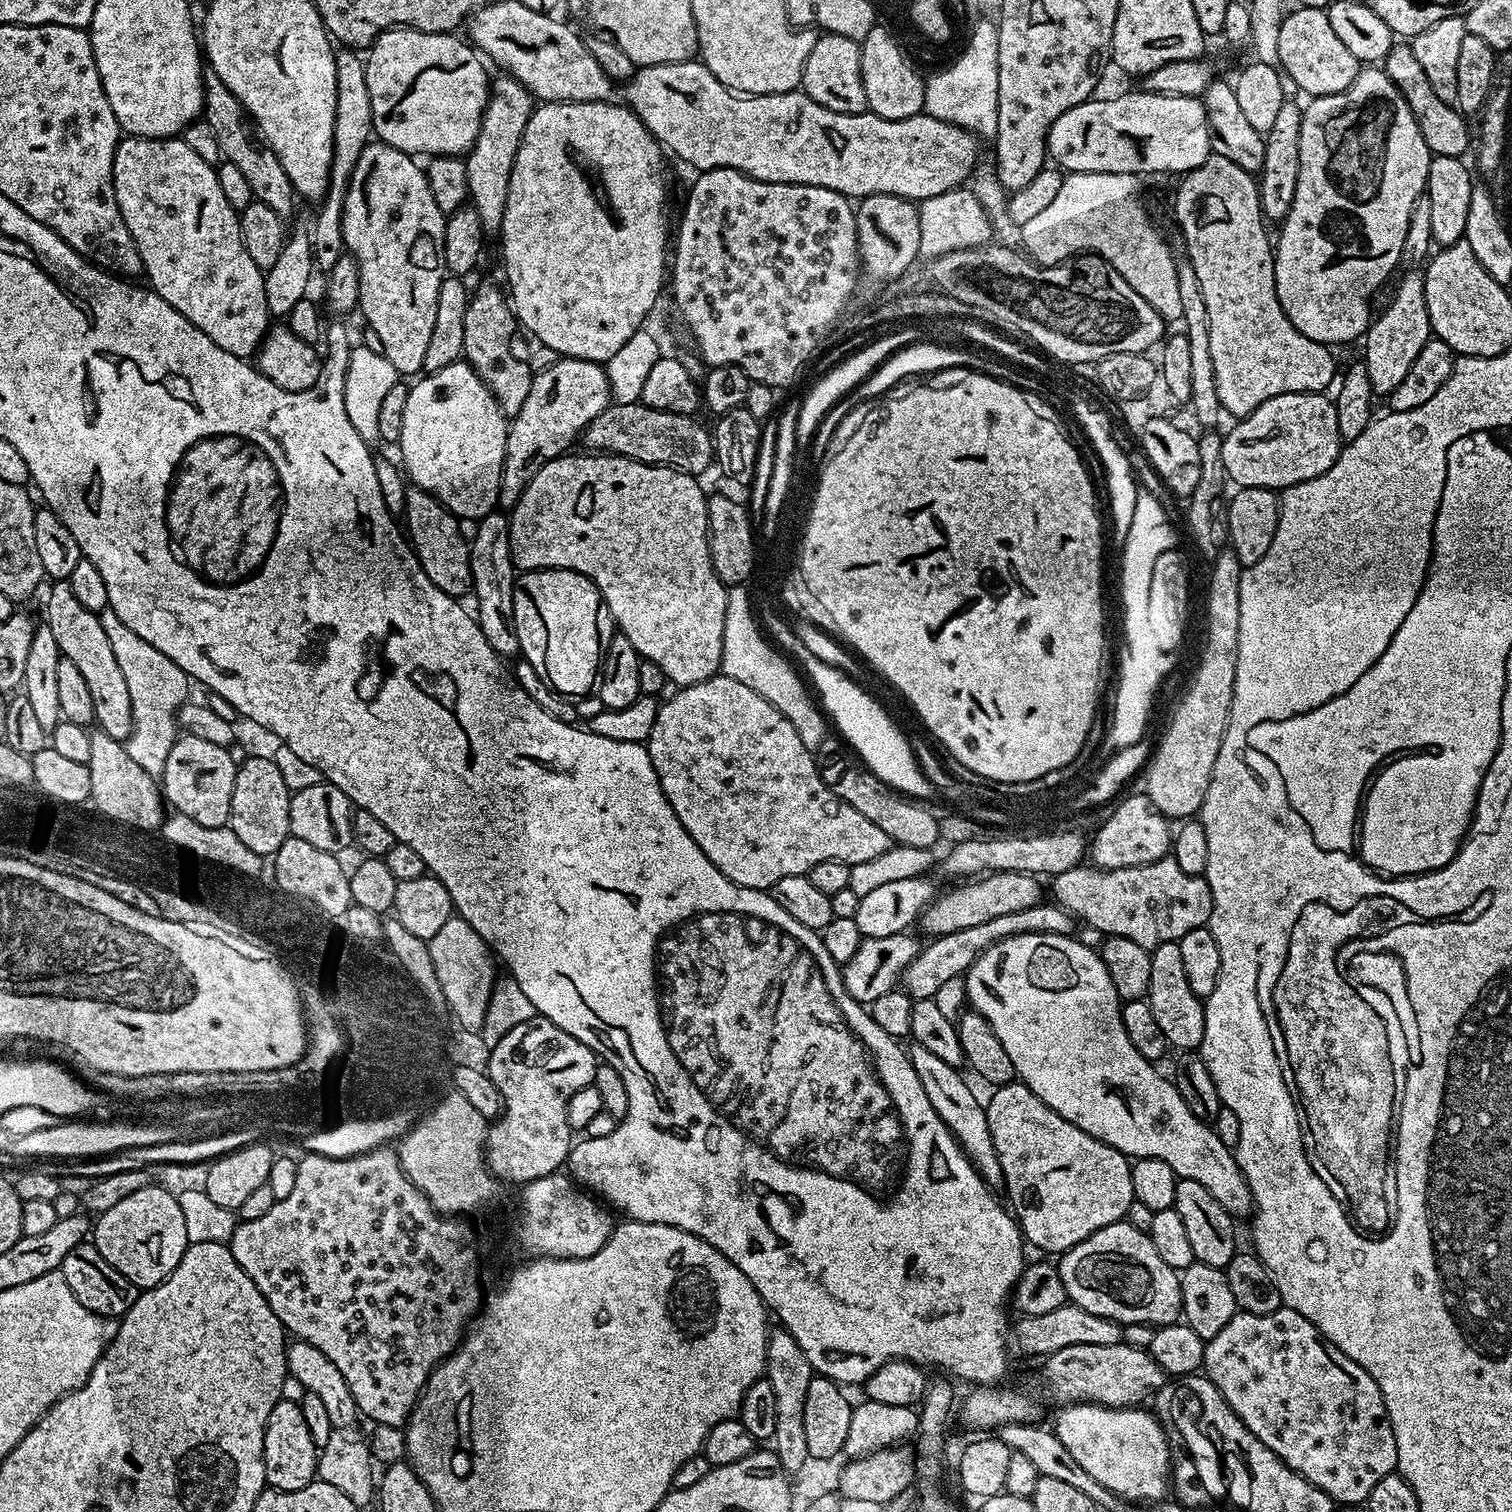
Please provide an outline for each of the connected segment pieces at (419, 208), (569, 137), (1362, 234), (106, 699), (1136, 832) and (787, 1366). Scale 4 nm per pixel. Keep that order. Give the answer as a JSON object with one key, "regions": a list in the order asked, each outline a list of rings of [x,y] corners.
{"regions":[[[[369,142],[362,150],[358,162],[354,166],[354,174],[348,183],[348,189],[344,195],[344,213],[342,214],[342,234],[344,235],[344,247],[351,255],[355,256],[358,264],[358,278],[360,279],[360,302],[358,312],[364,315],[367,327],[382,342],[383,356],[388,359],[390,366],[401,376],[415,377],[424,372],[426,362],[426,349],[430,343],[430,334],[434,330],[434,317],[438,311],[438,290],[442,290],[442,282],[446,278],[444,266],[444,222],[446,214],[438,210],[438,202],[434,202],[434,194],[430,194],[430,182],[428,173],[423,167],[415,164],[413,157],[407,152],[398,150],[394,146],[383,142]]],[[[544,102],[533,111],[530,122],[526,122],[526,130],[514,158],[514,170],[510,174],[510,194],[498,239],[500,252],[504,255],[504,276],[508,279],[506,288],[519,327],[537,336],[536,340],[554,350],[557,357],[607,362],[634,337],[636,331],[645,327],[644,319],[651,314],[660,296],[660,287],[663,284],[665,287],[666,265],[670,260],[670,234],[668,238],[668,220],[664,217],[664,203],[668,200],[668,172],[664,169],[664,156],[666,152],[661,141],[636,117],[631,107],[623,103]]],[[[1364,66],[1360,73],[1350,82],[1346,90],[1338,94],[1326,94],[1307,101],[1303,109],[1300,121],[1302,130],[1300,131],[1300,141],[1298,142],[1298,190],[1294,190],[1294,202],[1290,206],[1288,216],[1279,225],[1280,237],[1274,240],[1274,282],[1278,290],[1278,302],[1282,302],[1282,310],[1286,318],[1298,330],[1298,334],[1306,334],[1319,344],[1337,346],[1336,344],[1348,344],[1351,340],[1359,341],[1368,330],[1370,315],[1368,316],[1368,303],[1372,300],[1372,295],[1383,286],[1388,280],[1388,275],[1396,268],[1396,263],[1401,263],[1404,255],[1404,243],[1406,242],[1406,230],[1410,226],[1410,214],[1414,210],[1414,202],[1422,195],[1425,195],[1428,187],[1428,171],[1432,161],[1432,151],[1426,146],[1426,138],[1422,138],[1422,130],[1418,130],[1418,122],[1406,106],[1398,86],[1387,74],[1383,67]]],[[[58,580],[51,585],[48,601],[44,604],[43,623],[54,633],[60,647],[61,657],[74,666],[78,666],[82,679],[90,690],[90,698],[94,698],[95,723],[99,731],[110,734],[110,738],[124,742],[132,734],[132,703],[130,689],[126,686],[126,678],[118,667],[118,658],[114,658],[114,650],[110,647],[110,638],[106,638],[106,630],[102,630],[102,622],[97,613],[86,610],[82,602],[74,595],[67,580]]],[[[1147,795],[1128,796],[1108,817],[1090,840],[1090,860],[1098,868],[1142,866],[1165,859],[1172,846],[1174,828],[1169,817],[1152,807]]],[[[773,1327],[768,1333],[766,1346],[766,1379],[770,1386],[774,1386],[778,1419],[770,1444],[785,1472],[792,1476],[796,1475],[809,1456],[806,1450],[806,1390],[810,1390],[813,1375],[810,1358],[806,1358],[802,1346],[794,1342],[785,1328]]]]}

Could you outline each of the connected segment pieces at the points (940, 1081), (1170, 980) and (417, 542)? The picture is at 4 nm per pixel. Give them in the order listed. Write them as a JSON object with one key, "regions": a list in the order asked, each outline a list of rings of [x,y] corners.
{"regions":[[[[912,1042],[907,1045],[908,1060],[914,1066],[914,1074],[918,1074],[918,1082],[922,1082],[922,1090],[926,1090],[926,1098],[930,1098],[930,1106],[946,1122],[946,1126],[956,1136],[960,1149],[964,1151],[980,1176],[990,1186],[1003,1185],[1004,1175],[998,1162],[998,1154],[994,1150],[994,1138],[990,1138],[988,1114],[982,1100],[972,1093],[970,1085],[964,1081],[963,1071],[950,1066],[950,1062],[942,1062],[938,1054],[926,1050],[926,1046]]],[[[1166,942],[1162,946],[1151,949],[1151,973],[1147,994],[1150,1010],[1154,1010],[1154,1018],[1162,1034],[1166,1034],[1166,1042],[1176,1050],[1196,1050],[1202,1042],[1202,1034],[1206,1030],[1204,1017],[1204,1000],[1190,990],[1190,981],[1186,979],[1186,969],[1182,962],[1182,950],[1177,942]]],[[[408,486],[404,492],[404,520],[406,535],[420,559],[422,570],[426,570],[426,578],[434,582],[436,591],[457,598],[469,595],[472,592],[469,541],[466,539],[466,532],[464,536],[463,530],[460,529],[462,524],[458,517],[426,490]]]]}

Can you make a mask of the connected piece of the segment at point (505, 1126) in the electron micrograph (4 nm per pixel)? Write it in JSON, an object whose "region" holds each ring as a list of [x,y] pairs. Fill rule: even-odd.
{"region":[[[535,1015],[532,1019],[522,1022],[522,1026],[514,1026],[510,1034],[487,1053],[486,1071],[500,1091],[502,1111],[499,1117],[491,1121],[488,1139],[484,1142],[484,1158],[488,1171],[497,1181],[523,1186],[538,1178],[546,1178],[559,1173],[565,1167],[568,1153],[572,1151],[574,1130],[568,1121],[568,1103],[578,1090],[589,1087],[596,1079],[598,1057],[595,1052],[578,1038],[566,1034],[554,1022],[545,1016]]]}

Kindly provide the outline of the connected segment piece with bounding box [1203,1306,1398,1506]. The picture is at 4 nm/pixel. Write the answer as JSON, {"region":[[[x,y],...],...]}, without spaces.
{"region":[[[1283,1306],[1277,1312],[1261,1316],[1237,1311],[1236,1316],[1230,1318],[1230,1322],[1226,1322],[1226,1326],[1222,1326],[1222,1330],[1218,1330],[1218,1334],[1214,1334],[1214,1338],[1210,1338],[1205,1343],[1203,1371],[1208,1379],[1214,1382],[1214,1386],[1218,1386],[1218,1390],[1222,1394],[1222,1398],[1226,1398],[1230,1410],[1234,1410],[1234,1414],[1238,1414],[1238,1418],[1242,1418],[1246,1430],[1250,1430],[1250,1434],[1254,1434],[1254,1438],[1258,1438],[1258,1442],[1266,1442],[1266,1446],[1270,1446],[1270,1450],[1274,1450],[1274,1454],[1278,1454],[1278,1458],[1282,1458],[1282,1462],[1286,1462],[1286,1466],[1290,1466],[1290,1470],[1294,1470],[1302,1478],[1309,1480],[1314,1487],[1325,1492],[1337,1505],[1363,1505],[1368,1499],[1370,1490],[1374,1490],[1374,1486],[1378,1486],[1378,1482],[1382,1482],[1382,1478],[1396,1472],[1398,1450],[1392,1423],[1388,1420],[1388,1411],[1382,1398],[1382,1390],[1378,1390],[1374,1378],[1370,1378],[1370,1374],[1366,1374],[1366,1370],[1362,1370],[1362,1366],[1358,1366],[1358,1362],[1346,1358],[1346,1354],[1342,1354],[1342,1350],[1338,1350],[1338,1346],[1328,1343],[1327,1338],[1310,1321],[1302,1318],[1302,1314]]]}

